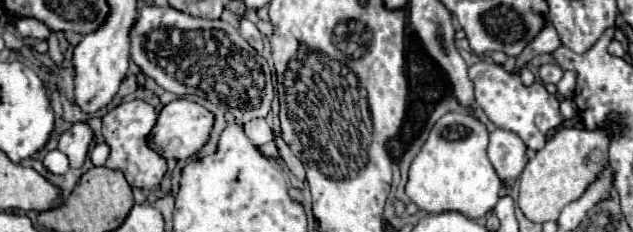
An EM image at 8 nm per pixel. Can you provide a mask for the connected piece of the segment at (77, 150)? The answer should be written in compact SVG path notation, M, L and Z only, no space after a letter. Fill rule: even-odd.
M75 123L59 137L59 151L69 157L69 165L73 169L81 167L87 159L87 147L91 143L91 127L87 123Z

